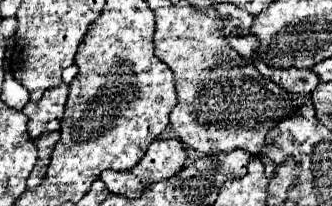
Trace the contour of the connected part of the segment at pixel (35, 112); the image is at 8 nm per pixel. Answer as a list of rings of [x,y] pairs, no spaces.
[[[62,82],[60,86],[46,90],[38,102],[28,102],[24,106],[22,112],[28,116],[30,138],[36,138],[42,132],[60,130],[60,120],[64,116],[68,90],[70,90],[70,86],[66,82]]]

